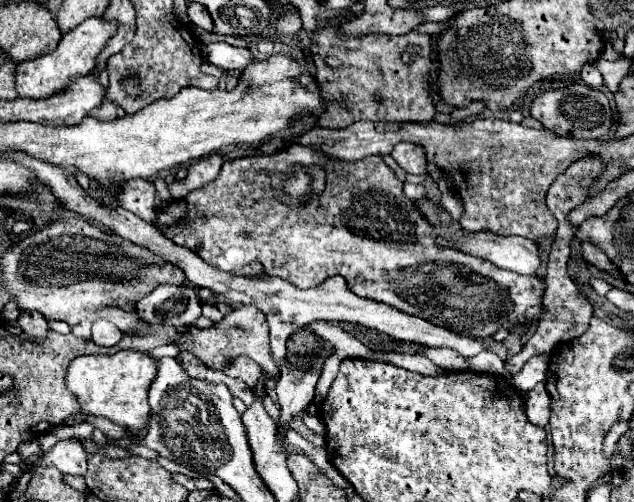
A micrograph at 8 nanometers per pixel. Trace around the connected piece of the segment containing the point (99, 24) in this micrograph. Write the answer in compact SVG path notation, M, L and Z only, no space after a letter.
M102 18L84 20L72 32L64 34L54 52L16 66L16 92L20 98L50 98L64 92L80 76L94 70L94 60L106 42L116 34L116 24L106 24Z

